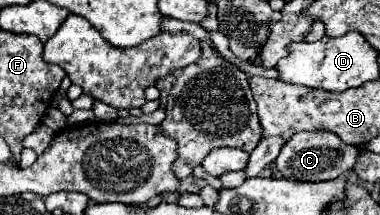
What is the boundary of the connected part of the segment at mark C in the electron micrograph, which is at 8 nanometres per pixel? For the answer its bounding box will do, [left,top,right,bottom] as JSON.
[274,132,358,182]

